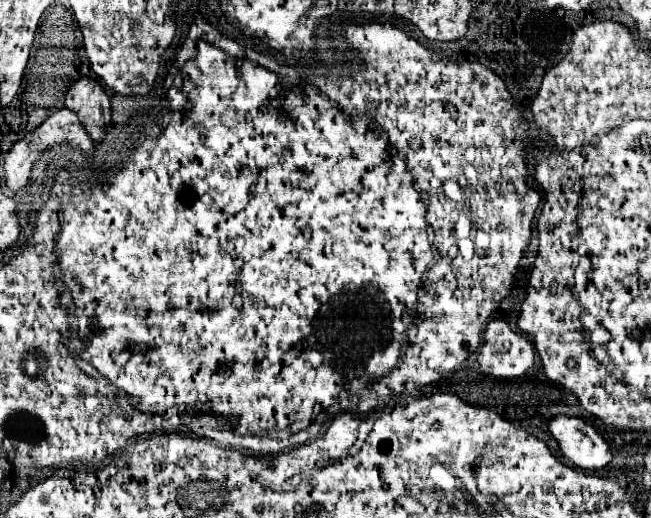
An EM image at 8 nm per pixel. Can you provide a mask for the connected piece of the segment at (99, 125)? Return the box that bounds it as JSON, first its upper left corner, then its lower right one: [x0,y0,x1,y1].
[64,77,110,145]

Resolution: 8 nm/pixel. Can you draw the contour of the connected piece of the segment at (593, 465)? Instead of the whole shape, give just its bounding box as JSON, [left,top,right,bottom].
[550,417,612,471]

